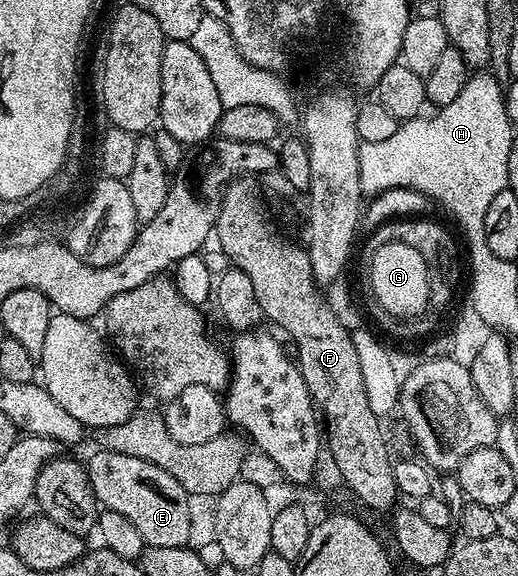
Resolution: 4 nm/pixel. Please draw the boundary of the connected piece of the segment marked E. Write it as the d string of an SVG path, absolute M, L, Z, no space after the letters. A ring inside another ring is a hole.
M100 448L91 458L86 458L85 468L89 475L89 483L95 492L95 498L103 509L117 511L117 515L125 515L137 531L141 531L141 539L150 547L184 547L191 537L191 504L190 493L161 467L149 463L145 459L137 459L133 455L121 455L117 451Z

